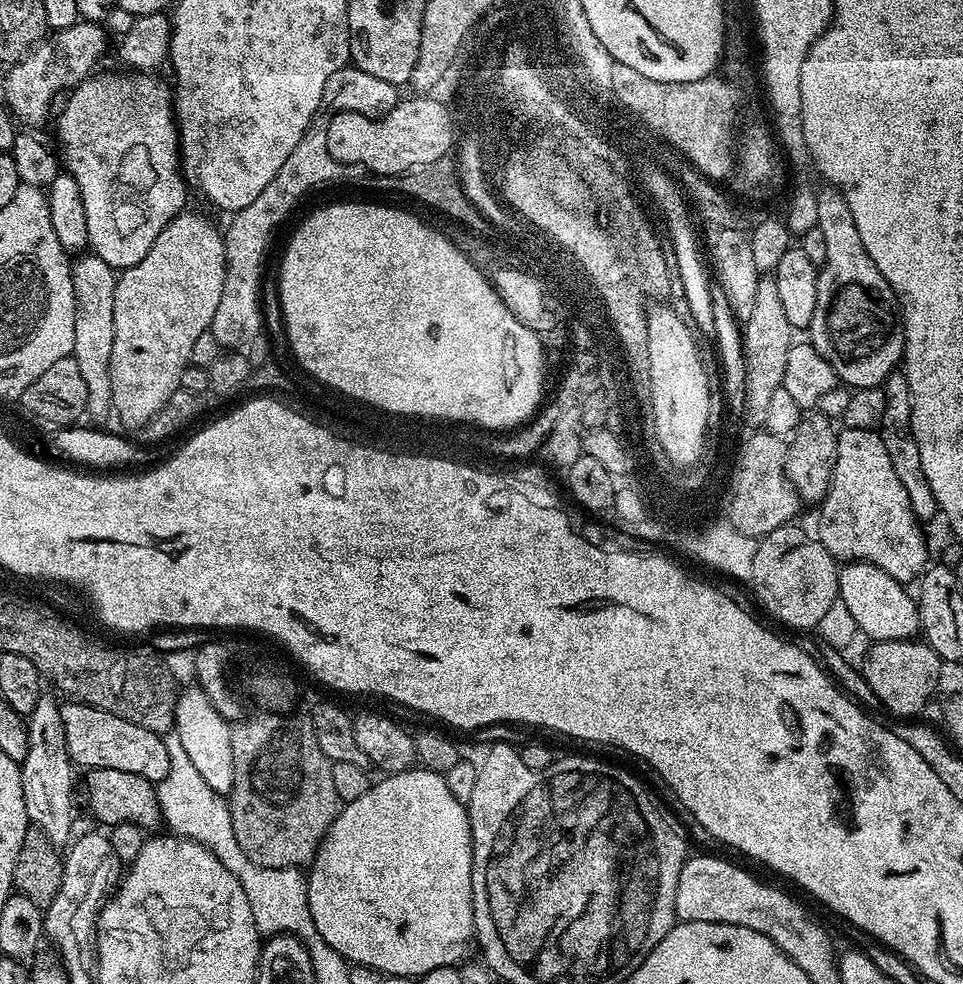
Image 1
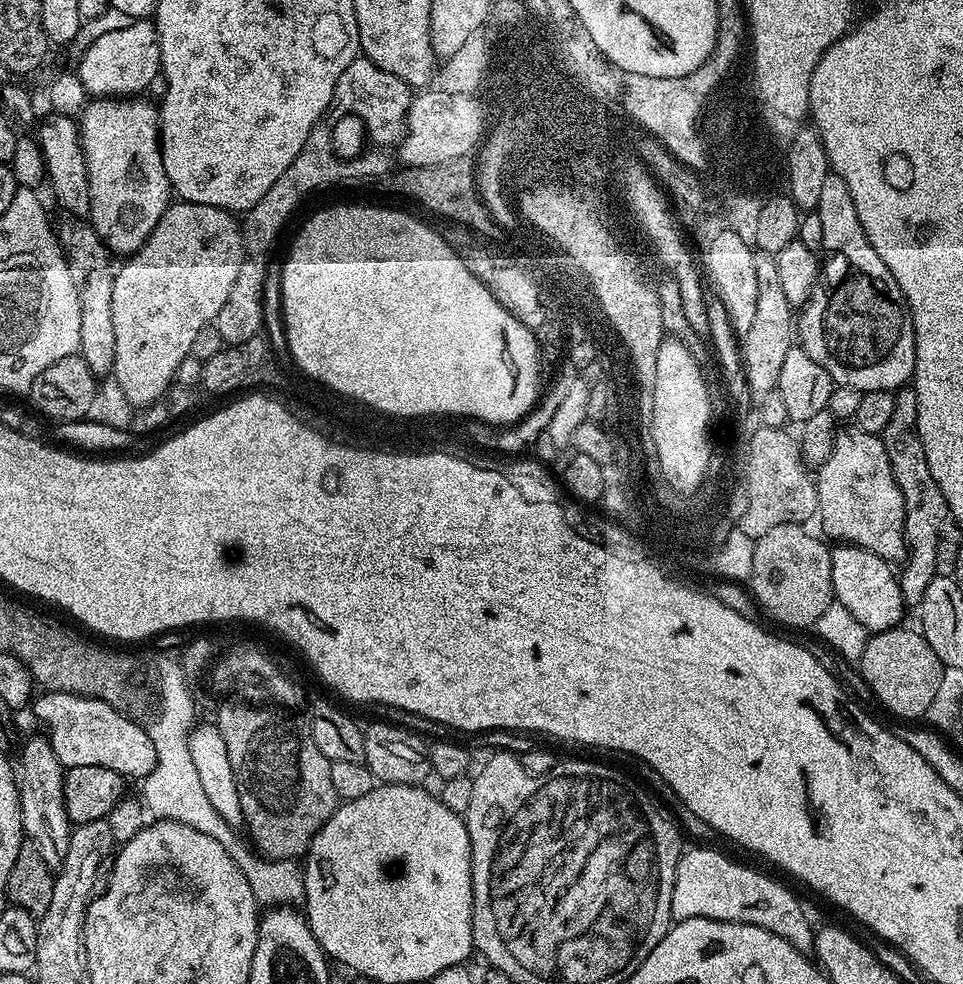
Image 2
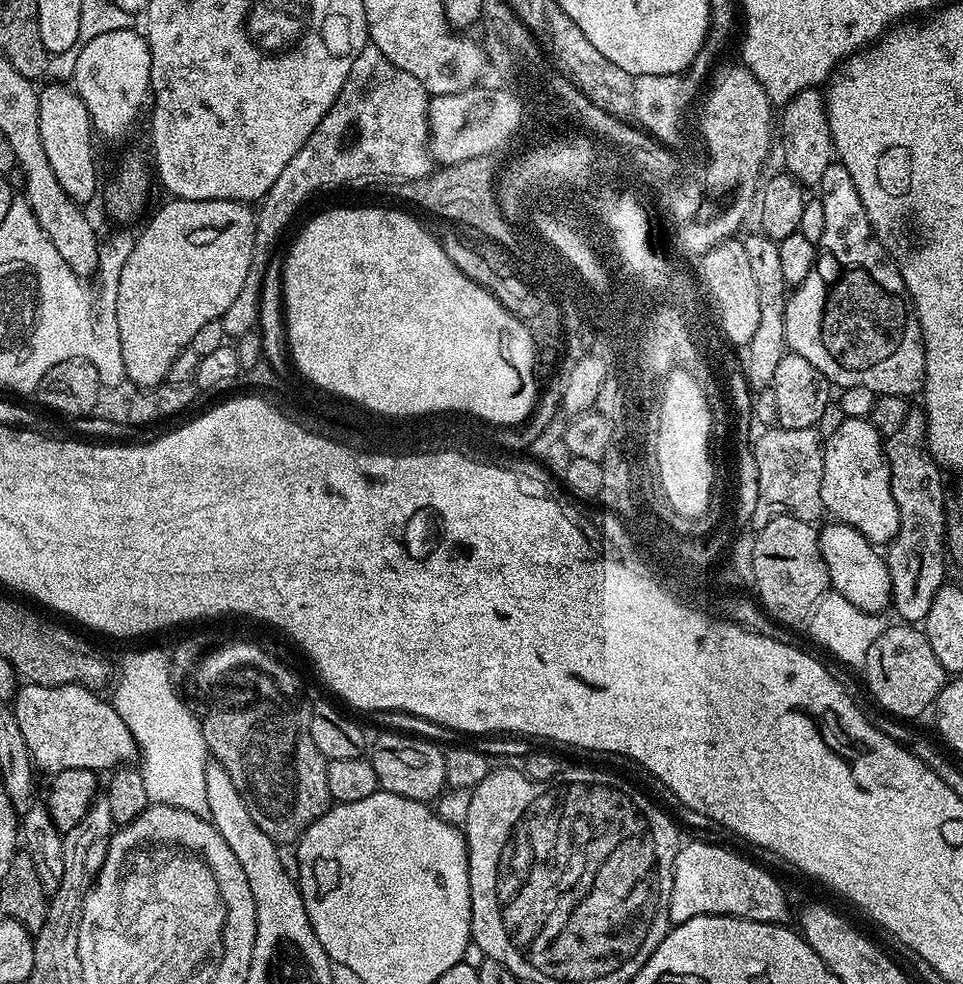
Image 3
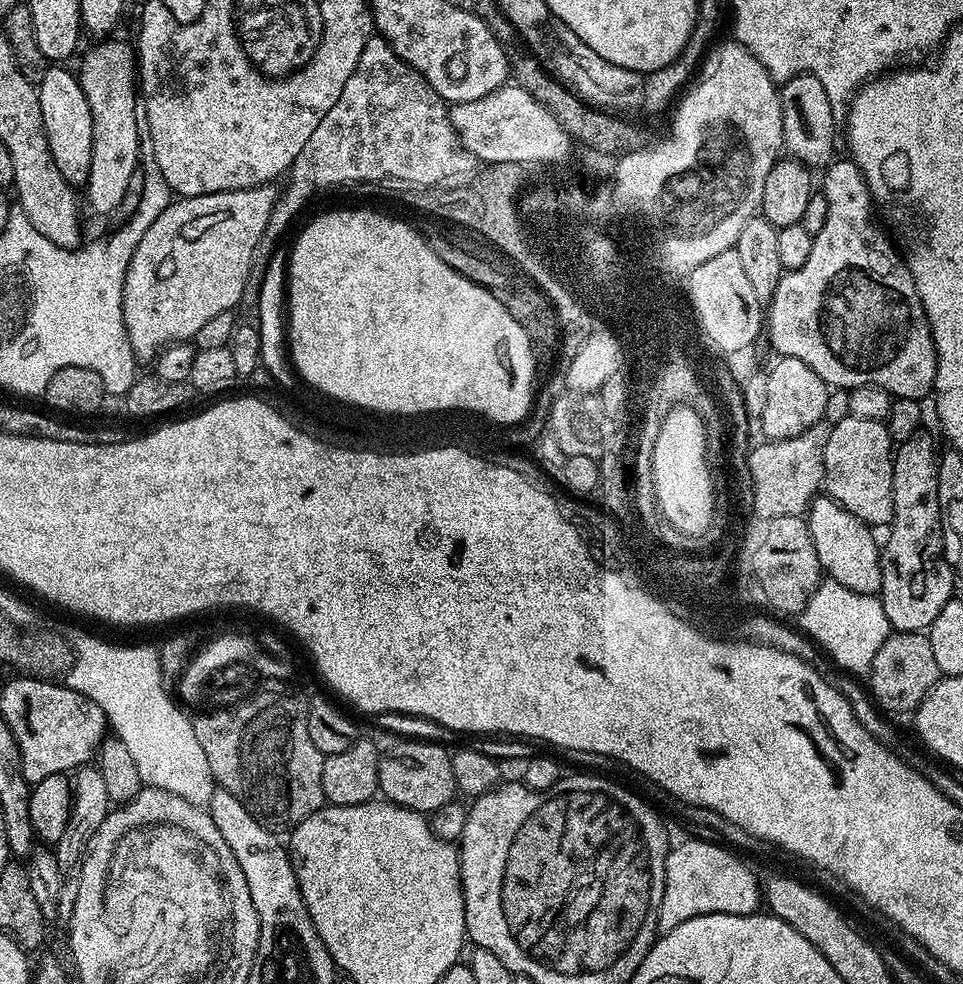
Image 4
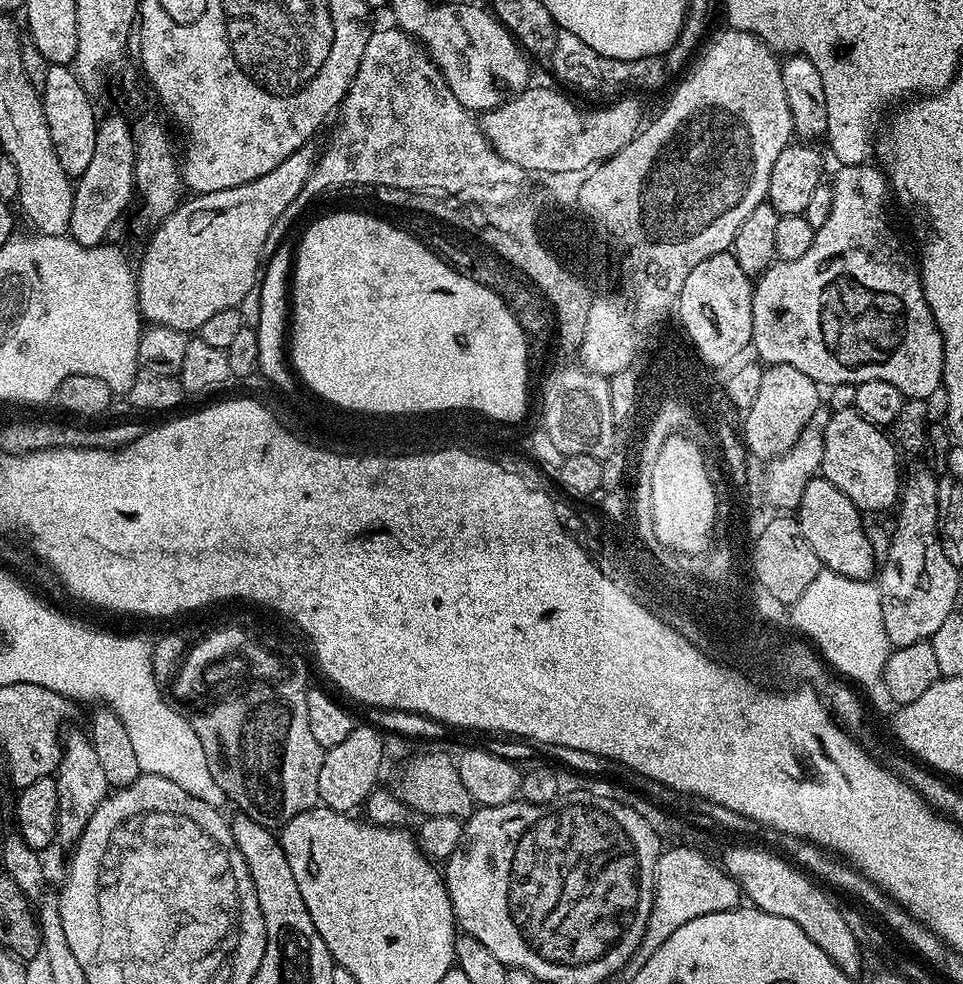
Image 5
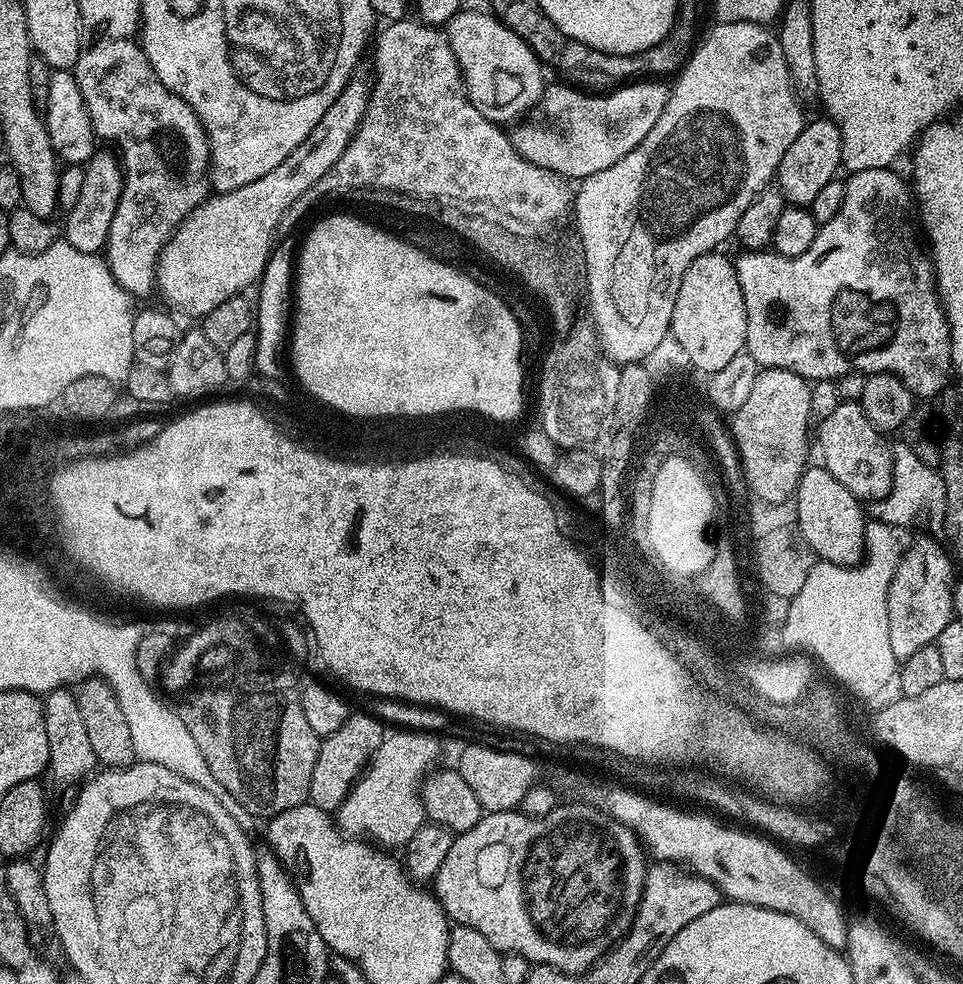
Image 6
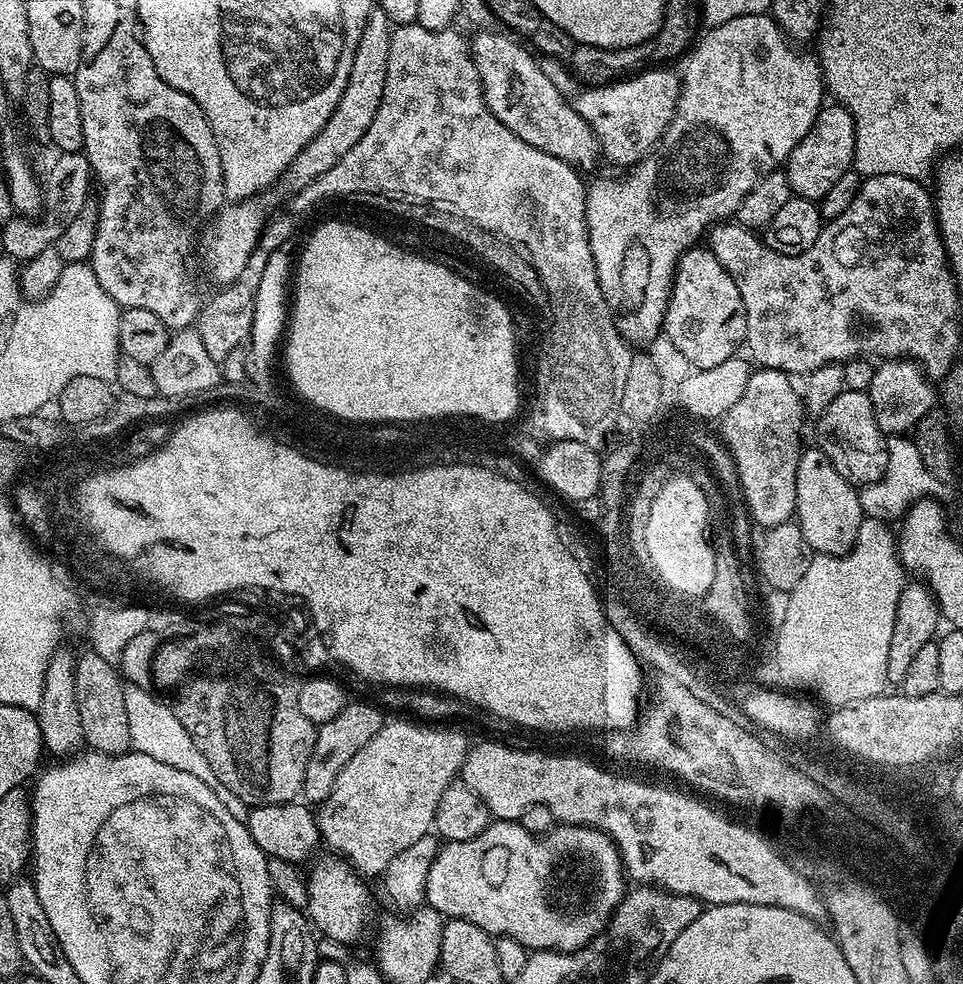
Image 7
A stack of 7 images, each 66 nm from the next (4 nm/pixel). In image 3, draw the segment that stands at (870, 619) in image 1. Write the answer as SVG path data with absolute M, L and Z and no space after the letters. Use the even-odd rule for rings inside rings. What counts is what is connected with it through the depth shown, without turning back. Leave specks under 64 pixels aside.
M828 522L824 529L822 527L819 529L818 535L831 591L842 594L842 598L846 598L846 602L854 602L854 606L858 606L860 610L877 614L883 613L883 608L887 609L892 602L892 587L890 586L890 570L887 559L881 553L879 556L876 553L879 551L873 544L862 534L858 534L858 530L854 530L852 526L846 526L839 522Z

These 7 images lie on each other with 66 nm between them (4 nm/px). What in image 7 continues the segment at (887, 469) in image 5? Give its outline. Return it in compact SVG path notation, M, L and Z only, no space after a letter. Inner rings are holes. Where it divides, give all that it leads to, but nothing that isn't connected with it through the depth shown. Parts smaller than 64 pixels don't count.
M845 390L838 394L838 398L834 398L834 402L830 402L830 406L815 417L814 423L815 443L842 478L854 486L873 484L882 478L888 461L888 441L886 433L878 426L878 418L874 418L874 406L867 392Z

